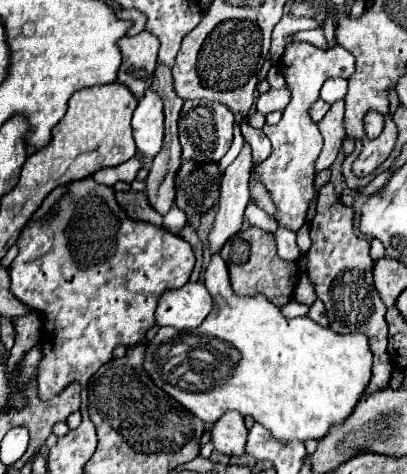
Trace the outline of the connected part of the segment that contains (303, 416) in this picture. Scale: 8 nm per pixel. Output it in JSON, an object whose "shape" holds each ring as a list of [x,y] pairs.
{"shape":[[[215,253],[205,271],[205,285],[215,301],[215,313],[195,331],[177,331],[161,327],[153,341],[147,343],[145,367],[155,385],[175,397],[185,409],[205,423],[215,423],[225,411],[251,415],[283,443],[323,439],[331,425],[343,423],[361,401],[369,381],[373,355],[363,333],[341,335],[331,327],[321,327],[309,317],[287,319],[265,297],[239,297],[229,283],[229,271],[219,253]]]}

